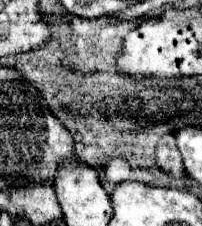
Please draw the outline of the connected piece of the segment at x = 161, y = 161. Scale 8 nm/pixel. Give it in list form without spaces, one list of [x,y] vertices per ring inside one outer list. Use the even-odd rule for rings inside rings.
[[[166,133],[156,147],[156,165],[158,169],[162,169],[164,173],[170,173],[172,177],[184,177],[184,165],[182,165],[182,157],[180,151],[176,147],[174,135]]]

